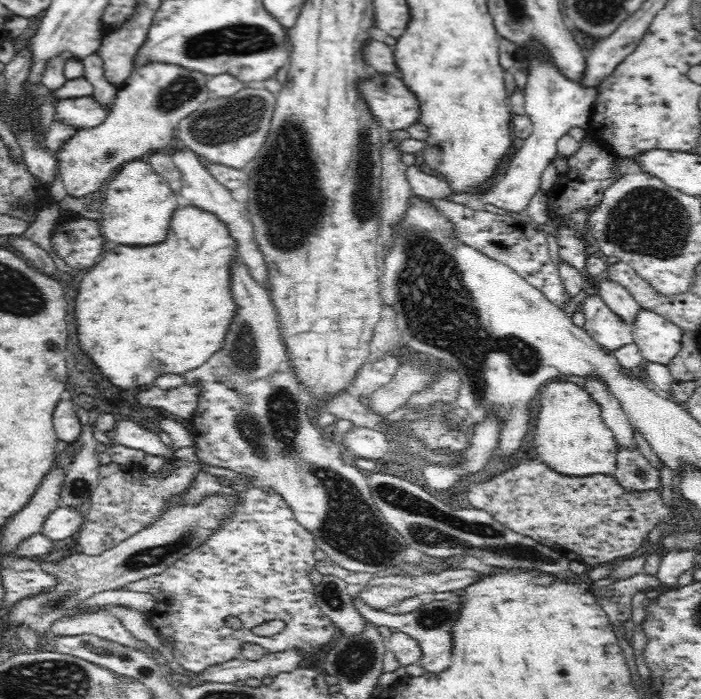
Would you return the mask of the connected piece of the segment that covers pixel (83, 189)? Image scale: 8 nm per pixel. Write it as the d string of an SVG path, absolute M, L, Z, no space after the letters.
M152 63L138 67L118 87L114 108L107 113L104 123L78 131L58 154L52 155L57 160L67 194L84 197L96 192L124 163L167 147L178 122L210 99L207 78L202 73L188 72L176 65Z

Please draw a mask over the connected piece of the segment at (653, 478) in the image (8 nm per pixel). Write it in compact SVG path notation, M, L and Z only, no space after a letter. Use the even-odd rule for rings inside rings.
M619 447L614 477L626 491L644 492L659 486L660 470L651 465L638 448Z

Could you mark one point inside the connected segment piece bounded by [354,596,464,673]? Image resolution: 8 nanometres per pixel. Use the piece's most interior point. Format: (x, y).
(432, 625)

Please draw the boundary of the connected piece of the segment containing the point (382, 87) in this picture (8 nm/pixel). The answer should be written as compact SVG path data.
M372 70L370 77L363 77L355 83L355 88L383 132L404 130L406 126L417 123L419 114L417 99L413 98L406 86L403 86L397 74Z

